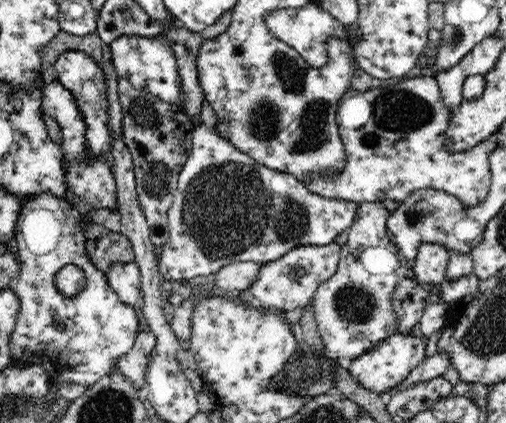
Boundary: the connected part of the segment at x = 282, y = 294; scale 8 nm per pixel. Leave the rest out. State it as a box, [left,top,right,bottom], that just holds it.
[248,242,341,311]

